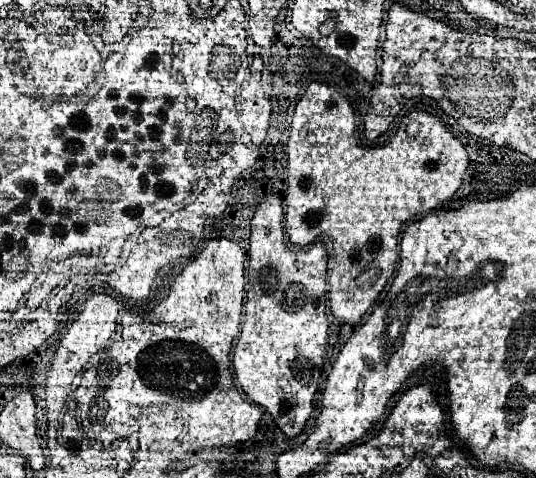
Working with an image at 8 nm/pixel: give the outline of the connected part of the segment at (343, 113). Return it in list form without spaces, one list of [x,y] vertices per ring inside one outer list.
[[[312,82],[294,110],[290,124],[292,134],[286,144],[288,170],[286,196],[282,200],[286,230],[290,242],[296,246],[320,238],[330,242],[334,252],[334,264],[330,270],[330,310],[342,324],[358,324],[386,288],[396,268],[398,234],[402,224],[452,198],[468,168],[468,154],[462,142],[456,140],[436,117],[415,109],[404,118],[407,123],[401,123],[392,136],[388,134],[384,146],[360,146],[354,138],[354,110],[334,88]]]

